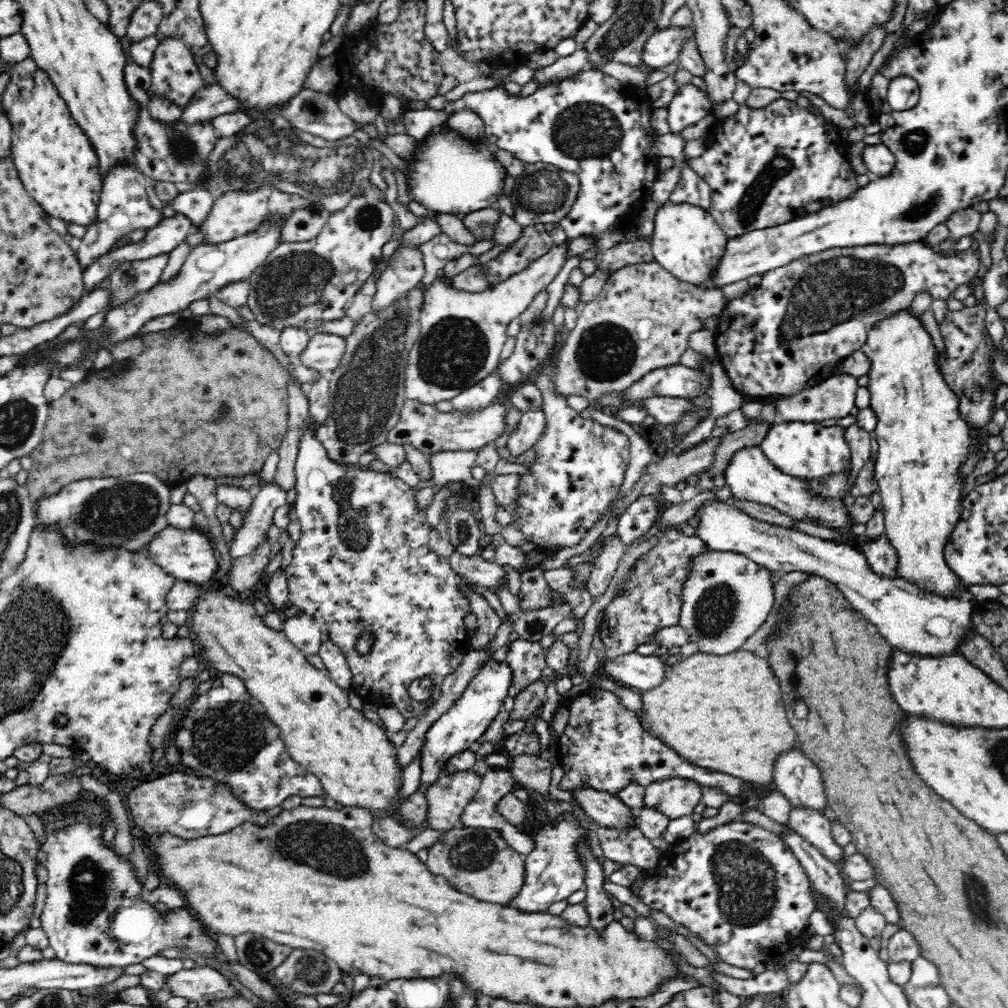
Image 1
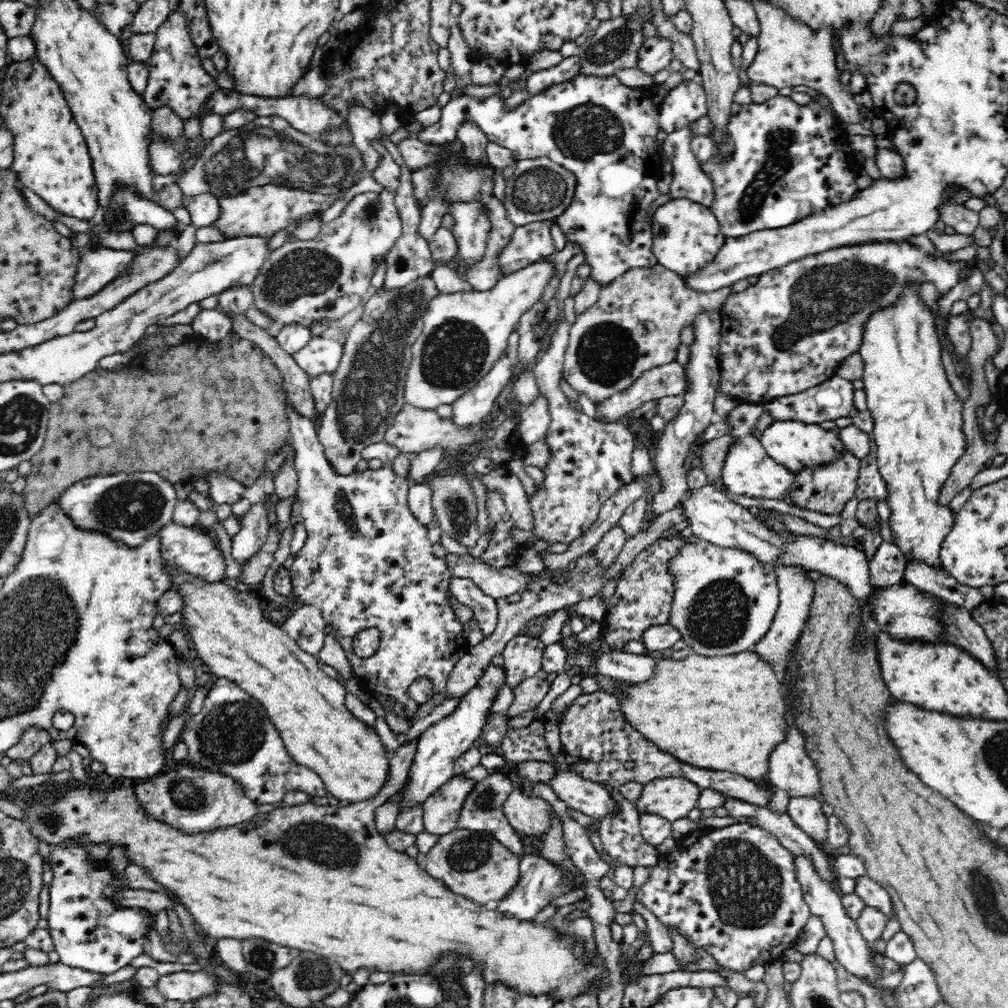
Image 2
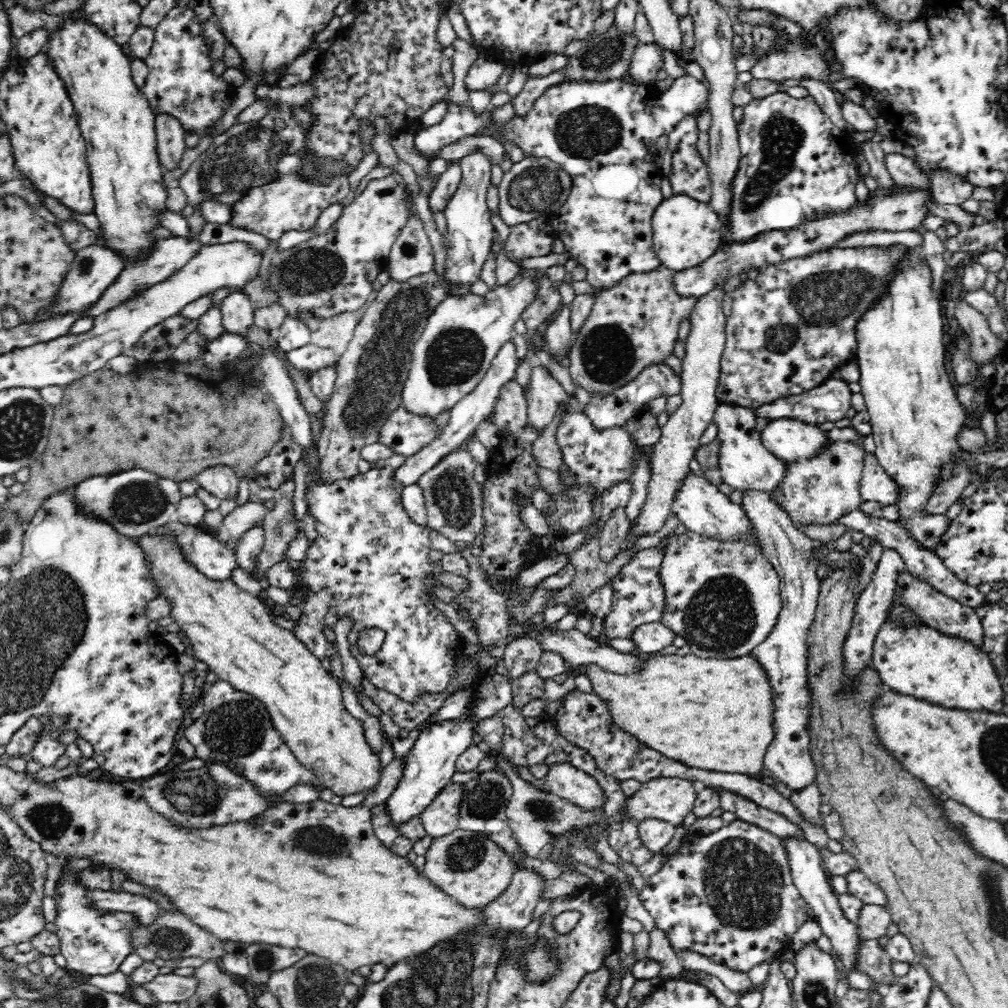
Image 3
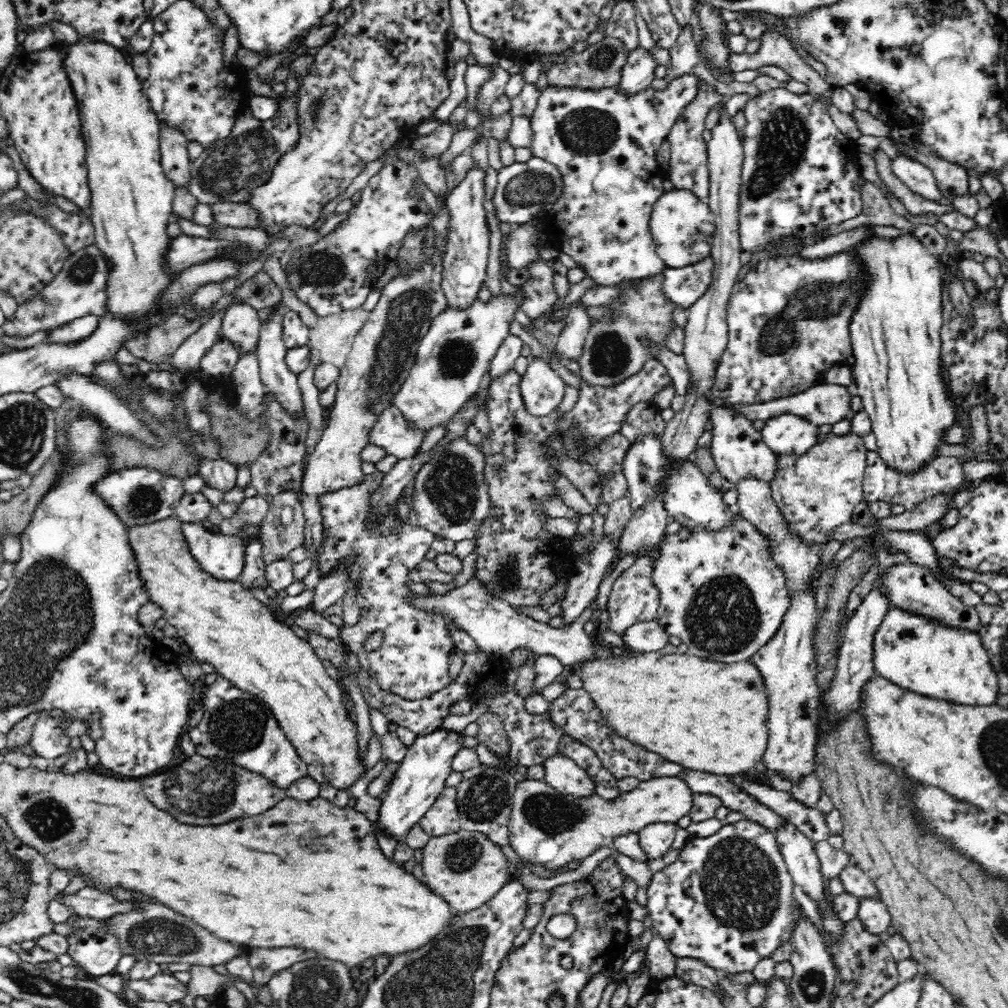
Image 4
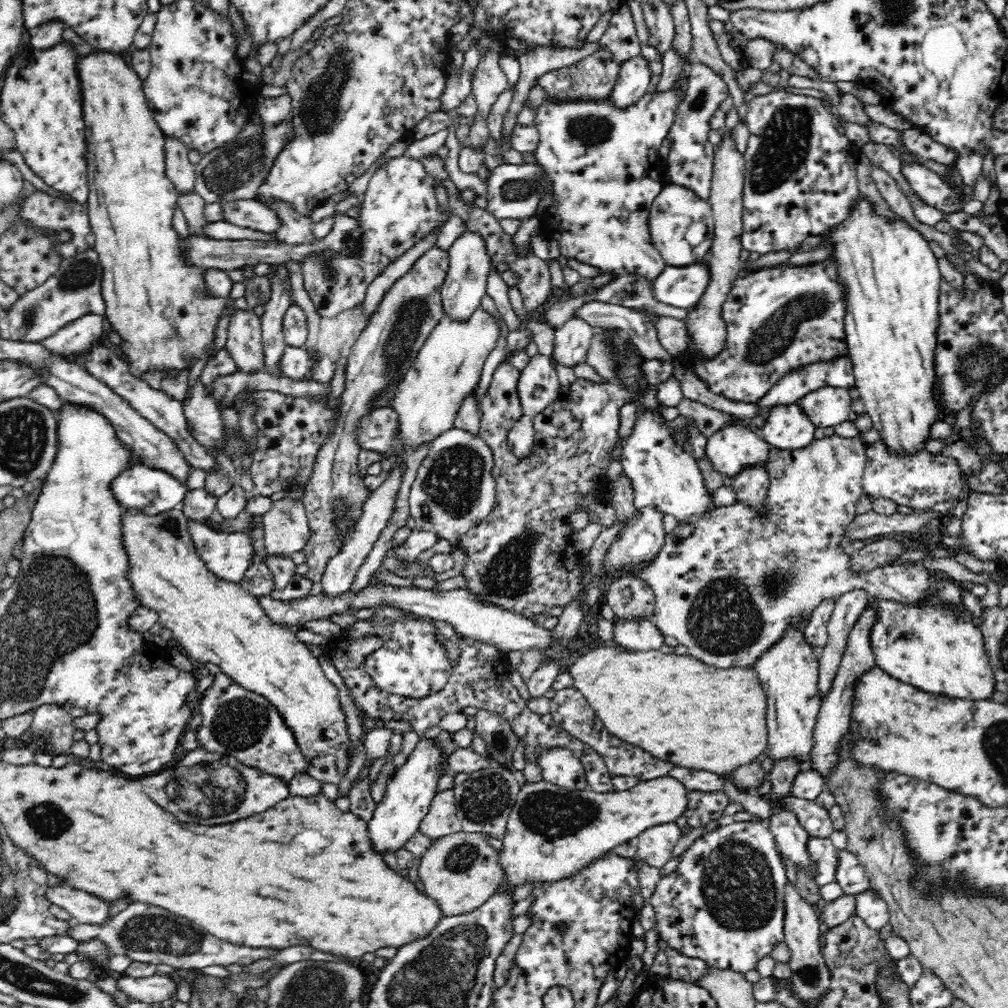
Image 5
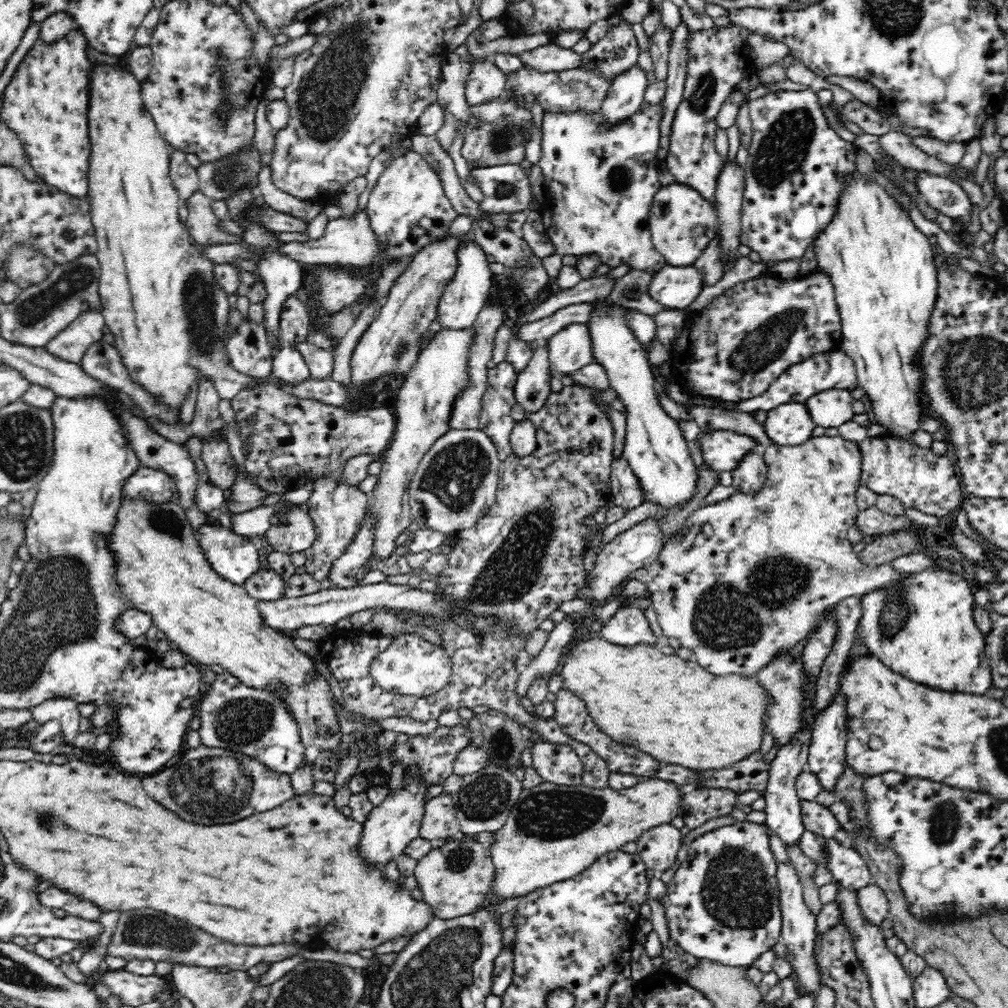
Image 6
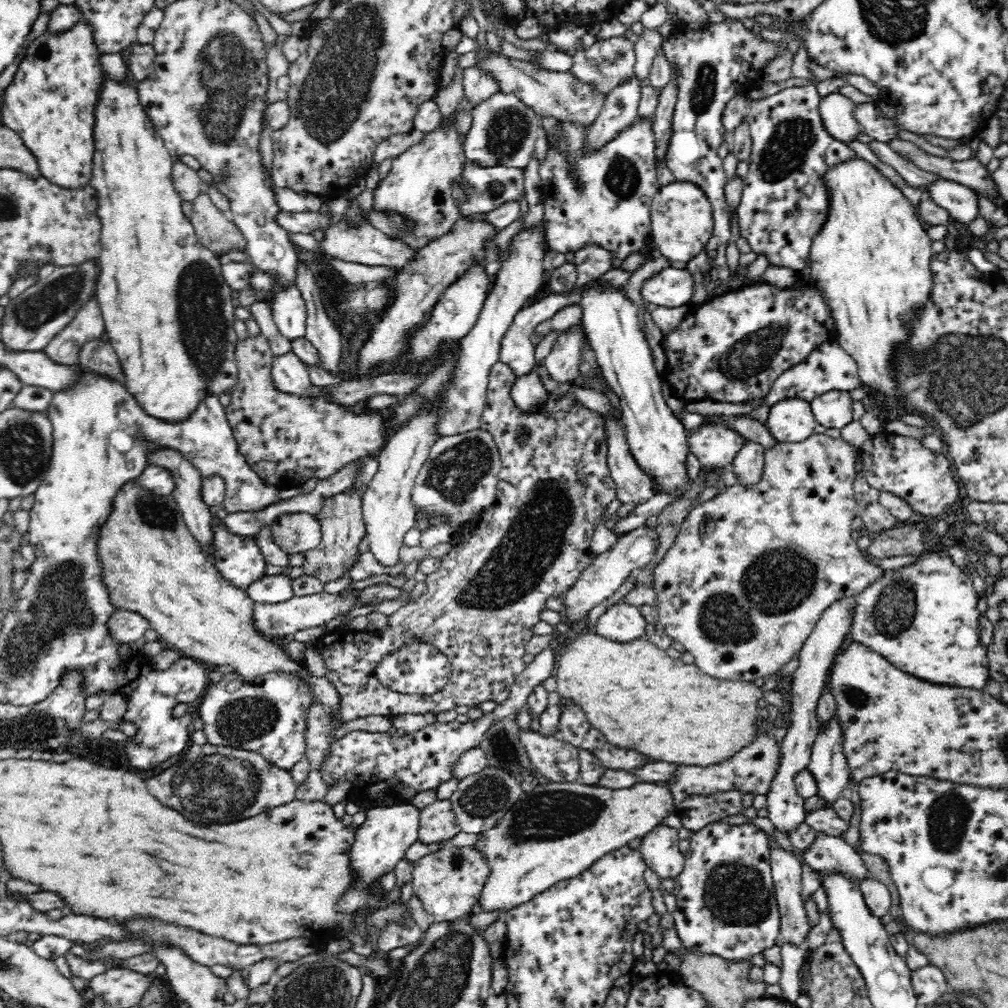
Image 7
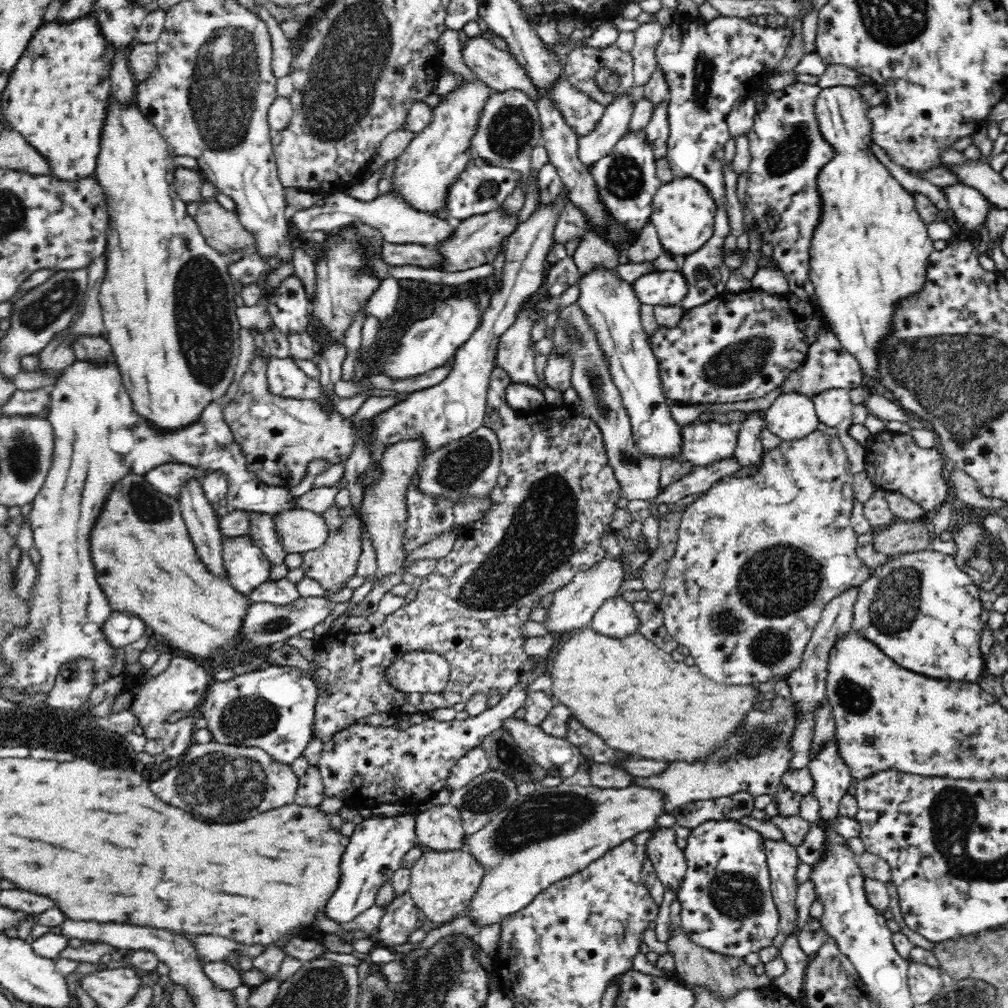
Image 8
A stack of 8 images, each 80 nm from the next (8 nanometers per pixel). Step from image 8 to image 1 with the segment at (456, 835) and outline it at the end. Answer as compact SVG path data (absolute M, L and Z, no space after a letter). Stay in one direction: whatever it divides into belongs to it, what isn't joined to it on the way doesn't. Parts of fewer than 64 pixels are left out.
M473 770L448 774L442 778L434 787L428 788L425 797L428 805L428 812L425 826L430 830L438 832L448 832L458 824L460 815L468 801L474 796L474 793L480 787L483 776L479 776Z

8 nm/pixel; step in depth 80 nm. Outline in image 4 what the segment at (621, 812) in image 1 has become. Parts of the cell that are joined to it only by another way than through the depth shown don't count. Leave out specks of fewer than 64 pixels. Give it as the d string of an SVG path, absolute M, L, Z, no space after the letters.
M553 754L544 760L543 781L563 793L588 796L594 793L590 776L572 758L565 754Z

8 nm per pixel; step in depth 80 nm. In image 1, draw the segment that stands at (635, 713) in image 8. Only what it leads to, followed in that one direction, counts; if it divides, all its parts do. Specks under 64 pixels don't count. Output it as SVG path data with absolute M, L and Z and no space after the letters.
M739 650L732 654L714 655L704 653L694 653L693 655L682 659L676 664L664 665L663 679L655 686L649 689L638 691L640 693L640 710L636 712L635 716L640 722L640 727L650 733L652 737L656 736L658 741L662 740L670 750L674 750L678 756L682 756L684 760L688 760L690 764L696 766L704 766L704 769L718 770L718 772L728 772L736 778L742 778L748 783L757 783L763 787L769 787L772 782L772 770L774 770L774 757L782 750L790 750L792 746L797 744L796 732L788 722L786 707L783 700L782 688L778 682L778 677L774 673L774 669L768 663L767 658L762 658L754 652L748 650Z

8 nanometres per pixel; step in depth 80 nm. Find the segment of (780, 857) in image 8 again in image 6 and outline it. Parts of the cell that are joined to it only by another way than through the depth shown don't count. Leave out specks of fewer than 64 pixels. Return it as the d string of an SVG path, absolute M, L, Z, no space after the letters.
M778 862L775 877L779 888L779 906L781 910L781 935L780 942L784 943L787 950L794 955L793 972L802 994L816 995L820 990L820 975L815 963L814 950L817 946L816 917L804 904L802 899L802 882L792 862Z

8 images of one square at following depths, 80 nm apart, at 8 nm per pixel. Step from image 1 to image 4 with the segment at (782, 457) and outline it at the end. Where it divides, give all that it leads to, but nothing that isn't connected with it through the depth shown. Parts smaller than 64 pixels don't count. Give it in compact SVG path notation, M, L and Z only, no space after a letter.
M792 413L771 416L761 430L763 441L774 453L802 454L818 441L818 427Z

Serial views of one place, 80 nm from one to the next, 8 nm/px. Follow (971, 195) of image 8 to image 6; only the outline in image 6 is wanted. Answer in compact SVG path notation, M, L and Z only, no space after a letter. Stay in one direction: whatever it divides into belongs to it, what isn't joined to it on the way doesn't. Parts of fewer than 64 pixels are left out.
M919 171L916 188L931 208L955 221L966 219L972 212L970 196L953 179Z

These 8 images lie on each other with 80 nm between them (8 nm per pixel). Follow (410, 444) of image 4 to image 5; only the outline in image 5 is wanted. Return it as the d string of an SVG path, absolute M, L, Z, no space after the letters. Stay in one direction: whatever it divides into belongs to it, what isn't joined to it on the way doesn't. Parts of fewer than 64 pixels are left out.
M393 407L370 409L357 420L355 444L360 451L369 450L394 455L397 444L397 414Z

